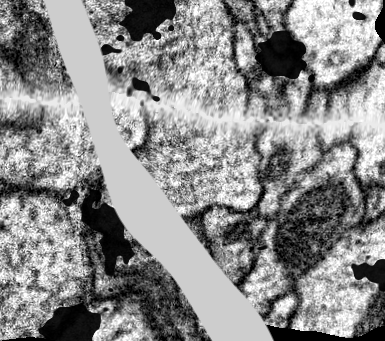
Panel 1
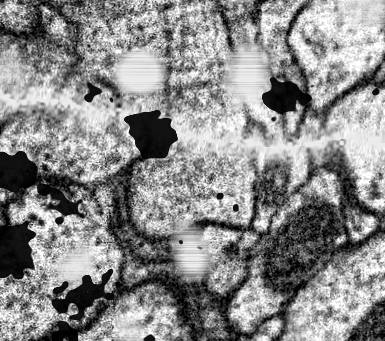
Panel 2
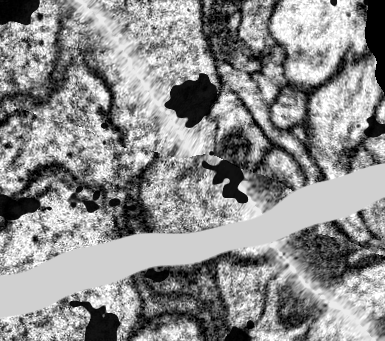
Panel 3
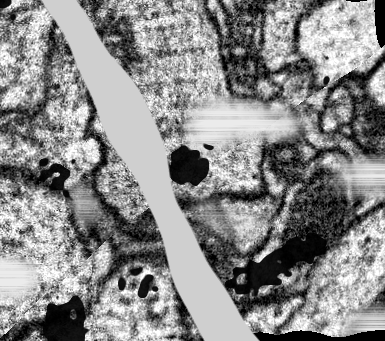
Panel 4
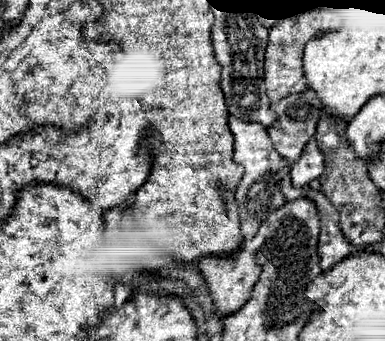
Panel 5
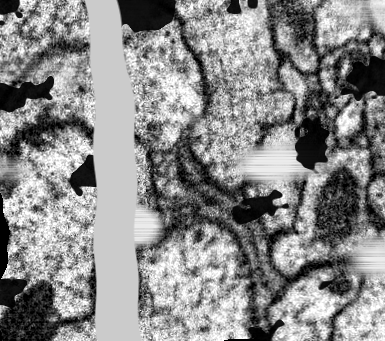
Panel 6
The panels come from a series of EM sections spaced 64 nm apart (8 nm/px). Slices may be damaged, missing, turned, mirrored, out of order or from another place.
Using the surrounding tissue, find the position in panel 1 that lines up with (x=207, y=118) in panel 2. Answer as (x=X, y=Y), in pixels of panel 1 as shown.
(x=206, y=97)

